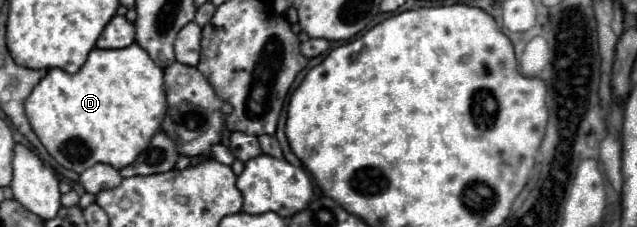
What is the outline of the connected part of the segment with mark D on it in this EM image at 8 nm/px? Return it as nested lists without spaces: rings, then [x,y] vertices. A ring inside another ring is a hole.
[[[136,42],[120,50],[94,48],[76,74],[48,70],[26,98],[26,116],[48,154],[78,174],[98,162],[118,170],[130,166],[160,130],[164,114],[164,70]]]

